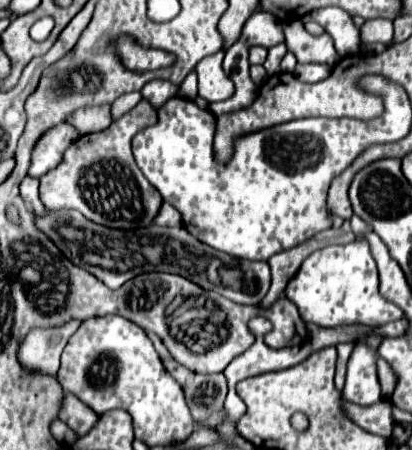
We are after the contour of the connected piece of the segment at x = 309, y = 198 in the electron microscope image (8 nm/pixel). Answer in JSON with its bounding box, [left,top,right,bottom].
[132,98,382,260]

